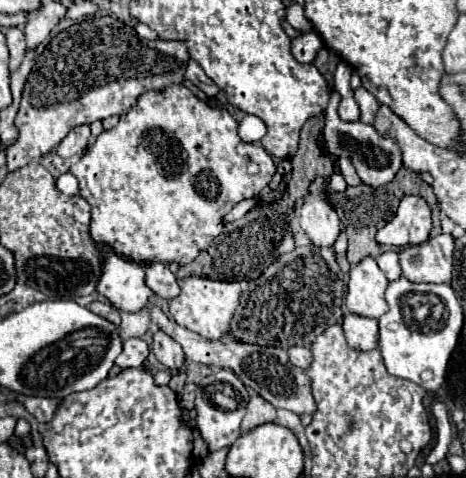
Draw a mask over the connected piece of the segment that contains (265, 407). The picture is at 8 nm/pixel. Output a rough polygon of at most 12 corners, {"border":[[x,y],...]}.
{"border":[[260,395],[250,397],[242,433],[276,421],[276,407]]}

